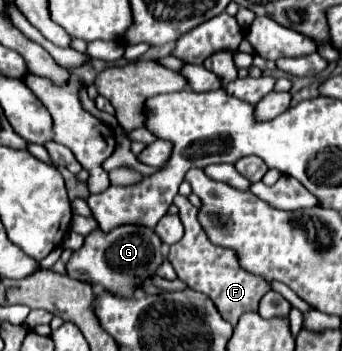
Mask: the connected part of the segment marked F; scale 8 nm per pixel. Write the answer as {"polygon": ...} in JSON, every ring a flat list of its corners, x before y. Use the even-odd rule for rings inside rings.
{"polygon":[[178,193,174,197,174,205,178,207,178,215,184,225,184,237,170,247,168,261,172,263,178,279,184,281,188,287,206,293,214,301,222,319,232,325,236,325,244,313,258,311,258,303,264,297,264,293,270,291,270,287,266,287,266,283,262,283,262,279,258,279,256,275,242,271,242,267,238,267,238,261,234,259,234,251,212,245,206,239,206,233,202,231,196,219,198,209,194,209,194,205,184,195]]}

